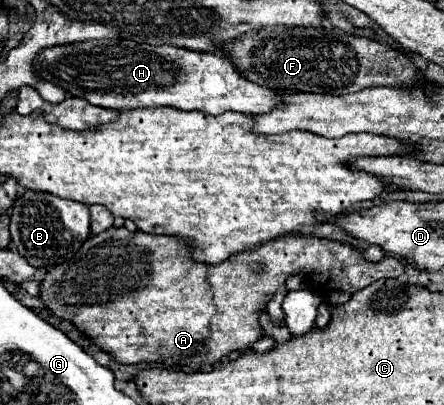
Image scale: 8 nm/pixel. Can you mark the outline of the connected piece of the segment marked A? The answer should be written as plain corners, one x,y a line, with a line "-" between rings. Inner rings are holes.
109,228
109,230
105,230
97,236
89,236
85,240
85,244
81,246
81,250
78,250
68,262
61,264
61,266
55,266
53,270
47,272
45,280
41,280
39,300
55,318
71,322
97,348
105,350
113,360
117,360
121,364
159,362
159,364
165,364
169,368
173,368
173,366
177,366
177,368
199,368
199,364
221,362
223,356
229,356
231,352
239,352
243,348
249,348
253,342
259,340
259,336
263,336
263,328
259,326
259,314
265,310
265,306
271,300
271,296
275,294
275,290
285,284
289,274
309,274
311,286
315,290
323,290
323,286
325,286
325,292
327,292
327,288
331,286
331,290
355,292
355,290
361,290
365,286
369,286
371,282
375,282
379,278
387,278
387,276
393,276
393,279
399,278
403,274
403,264
393,256
383,256
379,262
367,262
367,260
361,258
361,250
355,250
349,244
323,240
323,238
315,238
315,236
299,236
299,234
279,236
273,242
269,240
269,244
261,244
261,248
253,248
253,252
237,252
237,254
229,256
229,260
225,260
223,264
201,264
201,262
193,262
189,258
189,248
181,240
175,240
173,236
153,236
153,234
143,234
143,232
133,232
131,234
127,228

